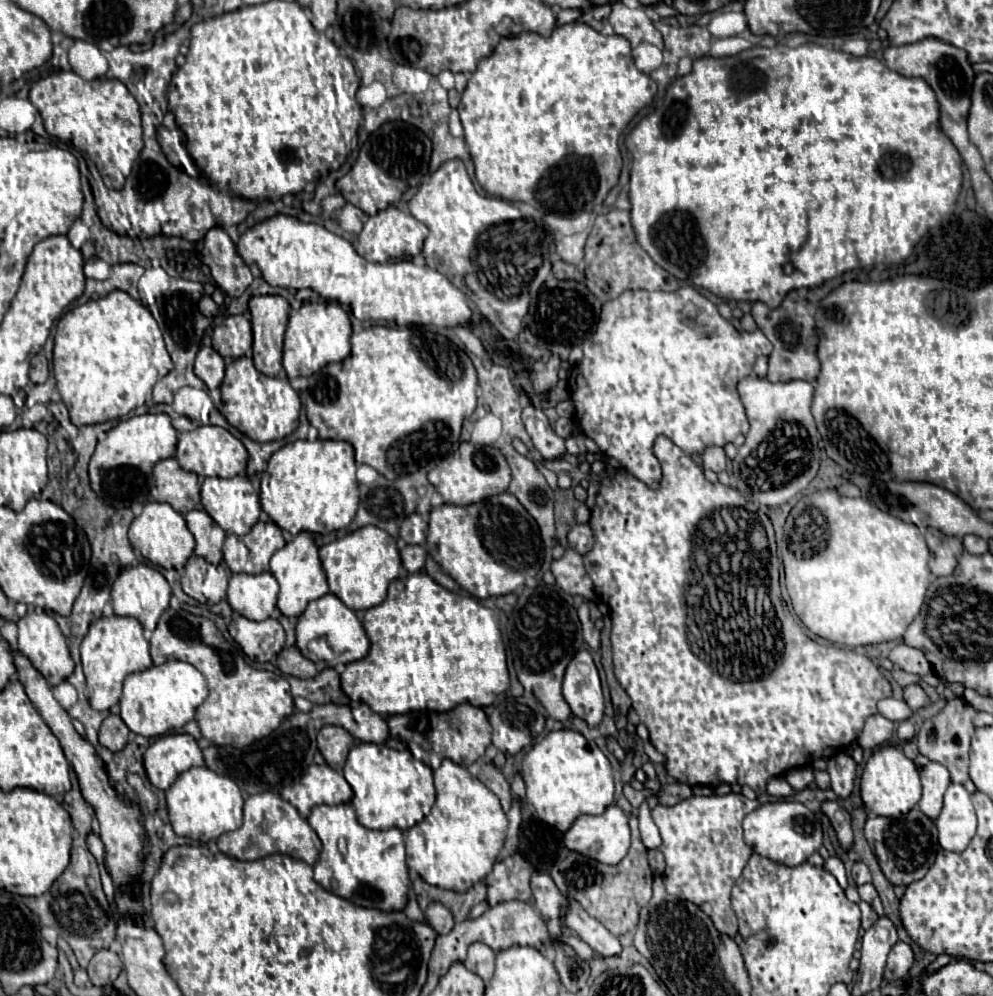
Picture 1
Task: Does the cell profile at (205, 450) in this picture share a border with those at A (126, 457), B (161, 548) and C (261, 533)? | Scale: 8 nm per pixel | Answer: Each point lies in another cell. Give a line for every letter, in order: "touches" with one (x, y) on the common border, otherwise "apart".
A: touches (176, 444)
B: apart
C: apart

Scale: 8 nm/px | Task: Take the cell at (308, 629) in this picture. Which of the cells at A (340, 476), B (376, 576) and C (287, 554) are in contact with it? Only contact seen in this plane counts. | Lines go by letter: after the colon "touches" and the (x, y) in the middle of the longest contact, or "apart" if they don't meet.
A: apart
B: touches (343, 602)
C: touches (311, 601)

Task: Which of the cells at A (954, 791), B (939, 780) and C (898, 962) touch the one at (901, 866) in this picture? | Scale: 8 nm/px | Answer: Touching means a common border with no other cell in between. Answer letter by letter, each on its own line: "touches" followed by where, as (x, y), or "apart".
A: touches (937, 834)
B: touches (924, 814)
C: apart

